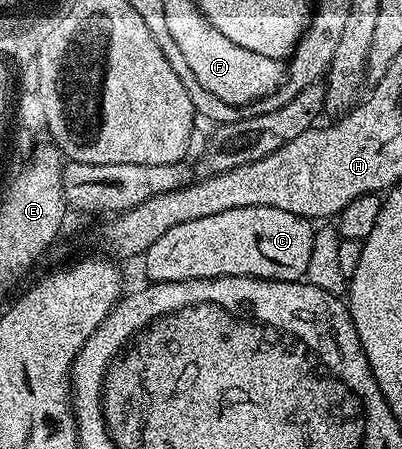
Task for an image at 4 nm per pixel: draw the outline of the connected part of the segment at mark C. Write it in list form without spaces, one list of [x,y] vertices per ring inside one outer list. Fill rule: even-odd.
[[[225,209],[225,213],[217,213],[213,217],[197,217],[197,221],[185,221],[185,225],[173,225],[173,229],[161,233],[161,237],[149,245],[149,249],[141,256],[141,262],[144,273],[148,275],[146,278],[153,283],[213,277],[253,277],[294,283],[304,278],[313,239],[312,224],[293,213],[285,213],[285,209]]]

